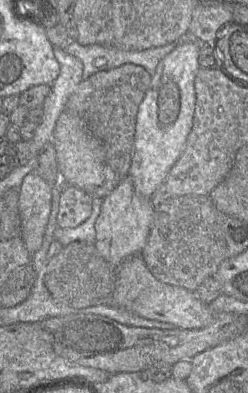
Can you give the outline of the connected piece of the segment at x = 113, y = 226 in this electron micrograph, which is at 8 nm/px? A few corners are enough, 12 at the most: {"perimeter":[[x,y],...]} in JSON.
{"perimeter":[[127,175],[103,198],[94,245],[119,267],[147,243],[154,212]]}

